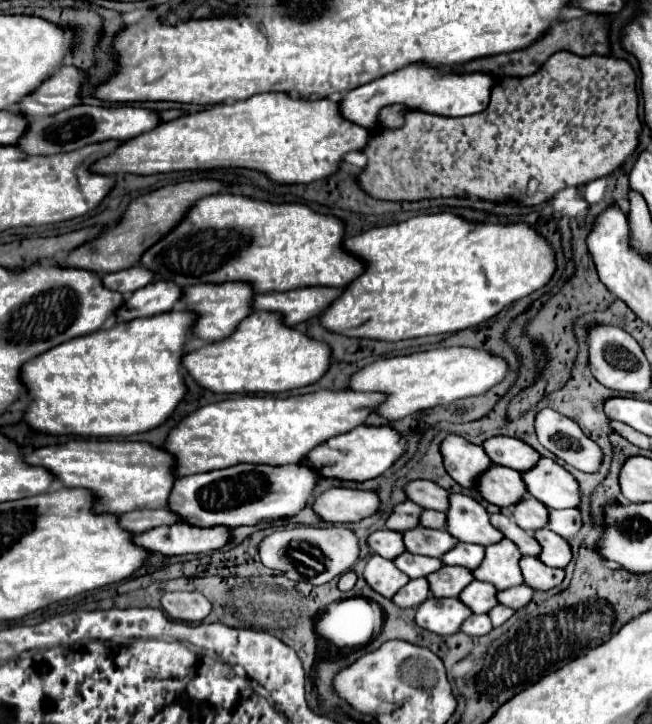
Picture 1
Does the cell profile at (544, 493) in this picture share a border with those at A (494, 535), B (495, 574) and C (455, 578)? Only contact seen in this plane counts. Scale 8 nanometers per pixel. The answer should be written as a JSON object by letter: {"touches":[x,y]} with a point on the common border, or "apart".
{"A":"apart","B":"apart","C":"apart"}

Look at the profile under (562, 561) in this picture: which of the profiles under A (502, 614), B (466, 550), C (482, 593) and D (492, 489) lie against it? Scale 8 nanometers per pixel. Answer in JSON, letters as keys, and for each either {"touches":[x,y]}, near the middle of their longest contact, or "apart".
{"A":"apart","B":"apart","C":"apart","D":"apart"}

